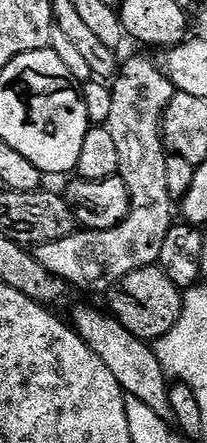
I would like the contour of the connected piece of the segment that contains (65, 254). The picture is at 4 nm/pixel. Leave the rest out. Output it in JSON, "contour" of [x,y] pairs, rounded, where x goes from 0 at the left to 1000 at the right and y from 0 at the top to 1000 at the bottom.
{"contour":[[[633,129],[580,144],[531,194],[541,242],[507,287],[565,321],[565,352],[585,357],[570,397],[623,422],[633,465],[623,485],[541,517],[401,517],[338,526],[314,540],[164,555],[179,594],[348,655],[512,664],[546,639],[604,630],[667,607],[725,607],[763,591],[797,530],[816,530],[836,492],[836,447],[797,404],[812,339],[787,325],[787,248],[845,221],[855,203],[787,167],[783,153],[710,129]]]}

